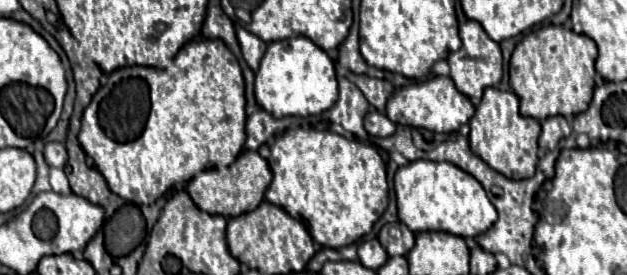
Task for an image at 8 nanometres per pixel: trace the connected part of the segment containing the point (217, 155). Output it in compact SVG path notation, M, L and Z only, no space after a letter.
M193 40L193 42L189 42L189 44L185 44L185 46L183 46L183 48L181 48L181 50L179 50L179 54L177 54L177 56L175 56L175 60L173 60L173 64L171 64L171 66L169 66L169 68L165 68L165 70L159 70L159 68L145 68L145 66L127 66L127 68L119 68L119 70L115 70L115 72L111 72L111 74L109 74L109 78L107 78L107 84L105 84L105 86L101 86L101 88L99 88L99 90L97 90L97 94L95 94L95 96L93 96L93 100L91 100L91 102L89 102L89 106L87 106L87 108L85 108L85 112L83 112L83 126L81 126L81 132L79 132L79 144L81 144L81 148L83 148L83 150L85 150L85 154L87 154L87 156L91 156L91 158L93 158L93 162L95 162L95 168L97 168L97 170L99 170L99 172L101 172L101 174L103 174L103 178L105 178L105 180L107 180L107 186L109 186L109 188L111 188L111 192L115 192L115 194L117 194L117 196L121 196L121 198L123 198L123 200L127 200L127 202L131 202L131 204L135 204L135 206L147 206L147 204L153 204L153 202L155 202L155 200L159 200L159 198L161 198L161 196L163 196L163 194L165 194L165 192L167 192L167 190L171 190L171 188L173 188L173 186L179 186L179 184L184 184L184 186L186 186L186 191L187 191L187 186L189 186L189 180L191 180L191 178L195 178L195 176L199 176L199 174L201 174L201 172L205 172L205 170L221 170L221 168L227 168L227 166L231 166L231 164L233 164L233 162L235 162L235 160L237 160L237 158L239 158L239 156L241 156L241 154L243 154L243 150L245 150L245 149L244 149L244 142L245 142L245 138L247 138L247 134L245 134L245 118L247 118L247 116L245 116L245 94L243 94L243 74L241 74L241 68L239 68L239 64L237 64L237 60L235 60L235 56L233 56L233 54L231 54L231 52L229 52L229 48L227 48L227 46L225 46L225 44L223 44L223 42L221 42L221 40L197 40L197 42L195 42L195 40Z

